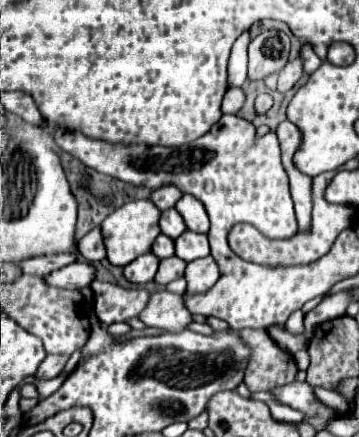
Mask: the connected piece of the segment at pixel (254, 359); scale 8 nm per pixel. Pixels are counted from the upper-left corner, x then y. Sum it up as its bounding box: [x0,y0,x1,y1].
[239,330,297,392]

